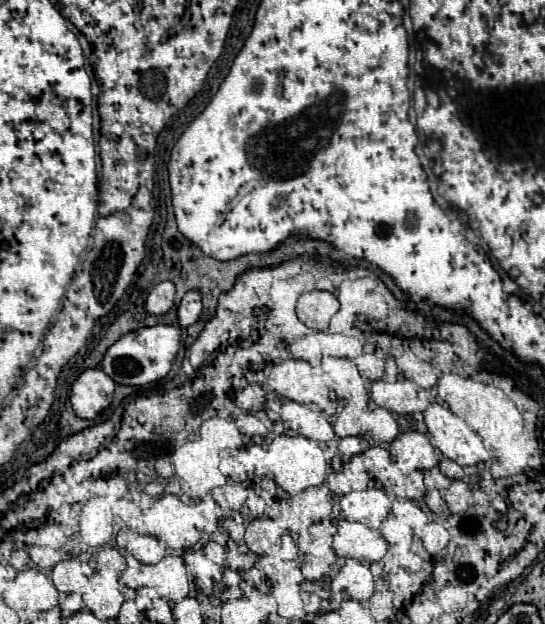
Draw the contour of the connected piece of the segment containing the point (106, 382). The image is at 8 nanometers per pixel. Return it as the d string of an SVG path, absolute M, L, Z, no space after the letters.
M100 367L86 369L72 383L70 403L78 417L94 419L100 411L104 411L112 403L114 381Z

